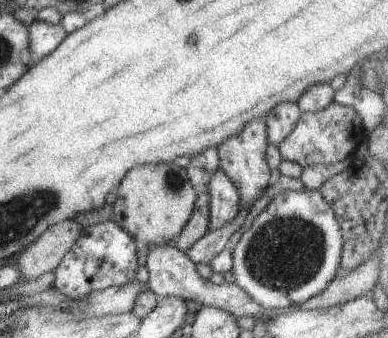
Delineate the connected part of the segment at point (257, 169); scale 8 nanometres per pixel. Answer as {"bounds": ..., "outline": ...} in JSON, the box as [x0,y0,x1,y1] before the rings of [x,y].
{"bounds":[216,118,270,214],"outline":[[[264,118],[252,119],[246,126],[234,136],[224,139],[216,148],[218,151],[219,169],[234,183],[237,190],[238,213],[247,214],[253,203],[260,197],[269,181],[270,167],[265,161],[266,150],[266,125]]]}

